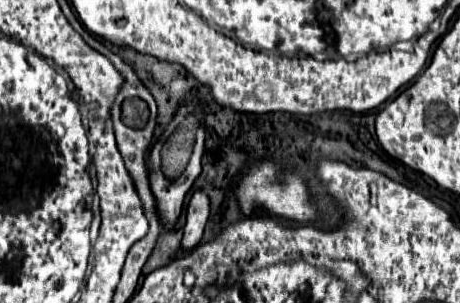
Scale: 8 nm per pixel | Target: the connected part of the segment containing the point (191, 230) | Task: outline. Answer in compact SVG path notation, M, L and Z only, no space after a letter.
M195 191L195 195L187 207L187 225L185 225L185 233L181 239L183 251L195 249L199 245L207 217L209 217L209 199L203 191Z

